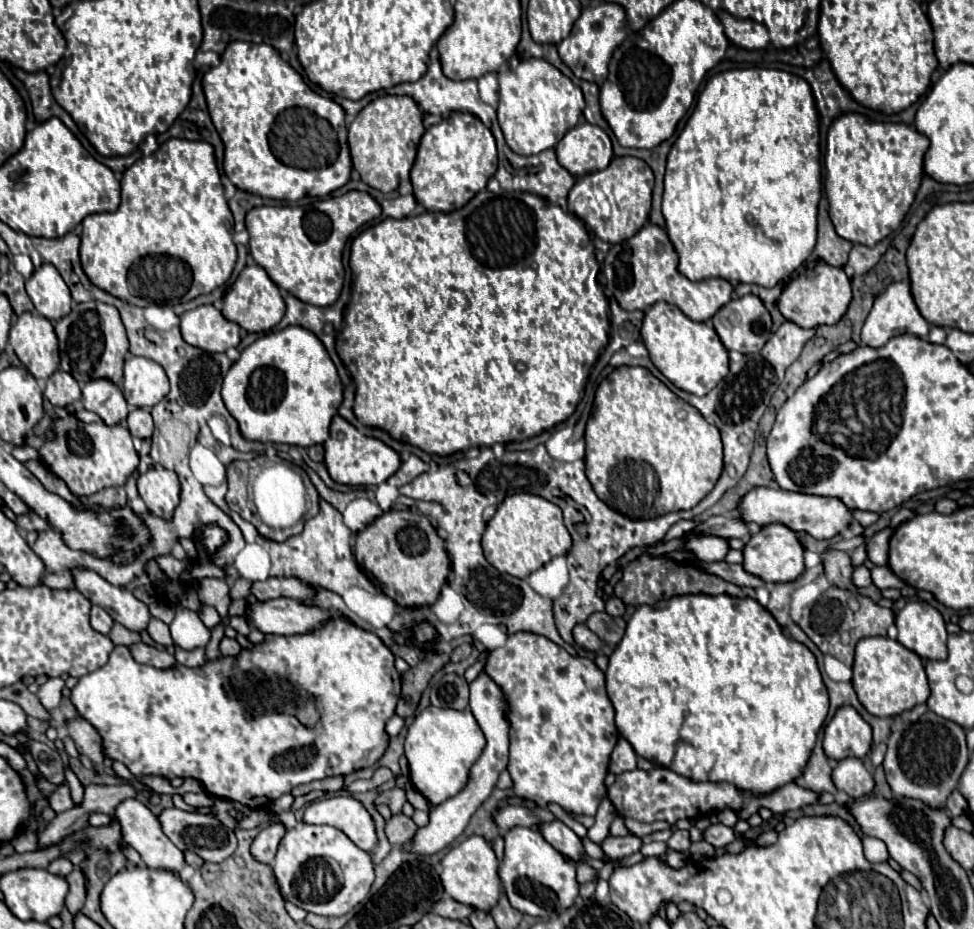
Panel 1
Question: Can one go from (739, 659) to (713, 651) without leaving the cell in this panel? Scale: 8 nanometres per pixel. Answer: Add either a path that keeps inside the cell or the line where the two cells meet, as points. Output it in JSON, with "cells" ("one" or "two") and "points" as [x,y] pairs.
{"cells":"one","points":[[735,658],[726,656]]}

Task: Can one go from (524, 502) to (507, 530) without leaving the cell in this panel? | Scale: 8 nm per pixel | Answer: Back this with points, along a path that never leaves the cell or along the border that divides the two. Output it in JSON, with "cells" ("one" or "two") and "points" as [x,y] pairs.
{"cells":"one","points":[[517,517]]}

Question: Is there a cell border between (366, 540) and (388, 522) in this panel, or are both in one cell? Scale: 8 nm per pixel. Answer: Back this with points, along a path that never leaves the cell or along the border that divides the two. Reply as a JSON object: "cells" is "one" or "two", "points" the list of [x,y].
{"cells":"one","points":[[378,531]]}

